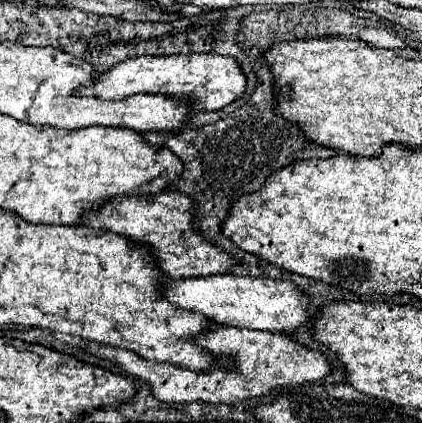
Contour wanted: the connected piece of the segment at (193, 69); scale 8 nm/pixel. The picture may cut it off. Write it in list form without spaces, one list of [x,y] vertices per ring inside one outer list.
[[[175,54],[175,56],[139,56],[125,60],[119,66],[103,72],[89,88],[77,90],[77,94],[89,94],[97,98],[121,100],[131,94],[167,94],[167,96],[191,96],[197,110],[221,110],[233,100],[243,98],[247,88],[247,76],[239,62],[231,56],[219,54]]]

